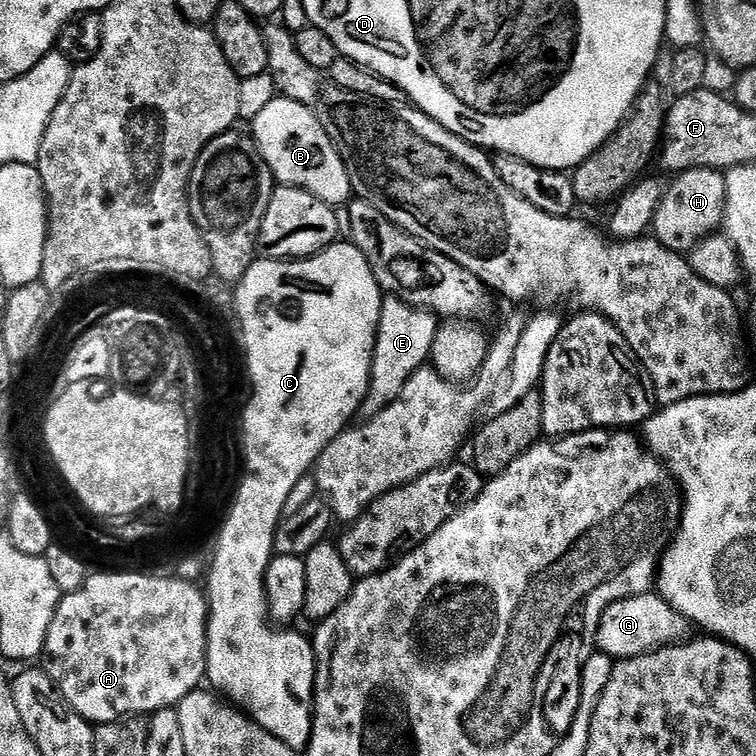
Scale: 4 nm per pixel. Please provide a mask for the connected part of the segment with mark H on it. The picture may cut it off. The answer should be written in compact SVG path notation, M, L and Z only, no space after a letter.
M689 168L679 173L671 185L665 187L664 197L655 214L652 215L651 235L662 246L687 254L708 236L715 236L724 223L726 206L725 173L714 168Z

